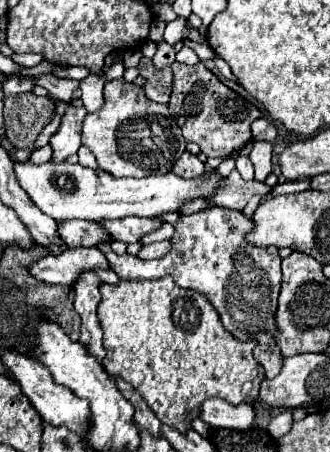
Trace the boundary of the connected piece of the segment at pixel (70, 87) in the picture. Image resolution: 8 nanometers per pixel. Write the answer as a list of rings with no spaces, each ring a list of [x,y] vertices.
[[[33,75],[31,79],[35,79],[35,85],[41,85],[49,91],[49,95],[53,99],[61,99],[61,101],[71,101],[71,93],[77,89],[77,81],[63,81],[59,77],[51,75]]]

